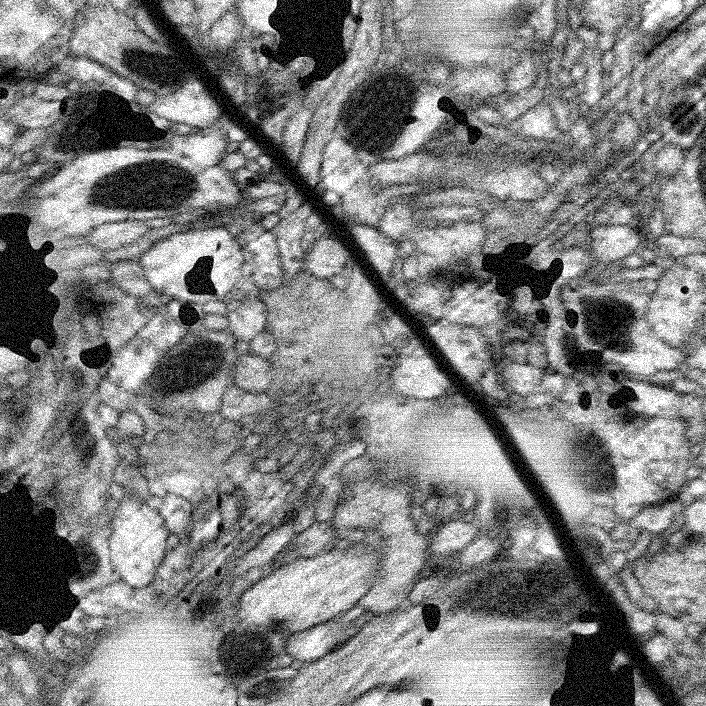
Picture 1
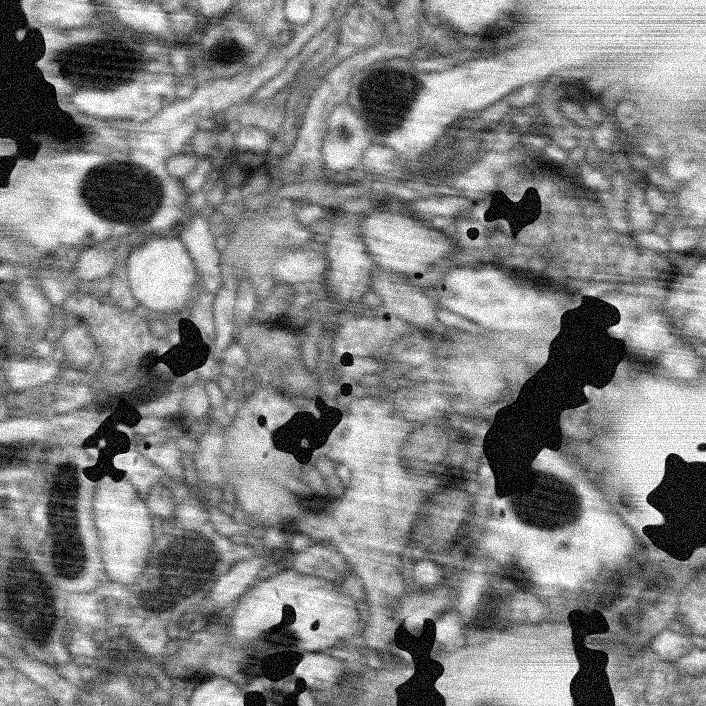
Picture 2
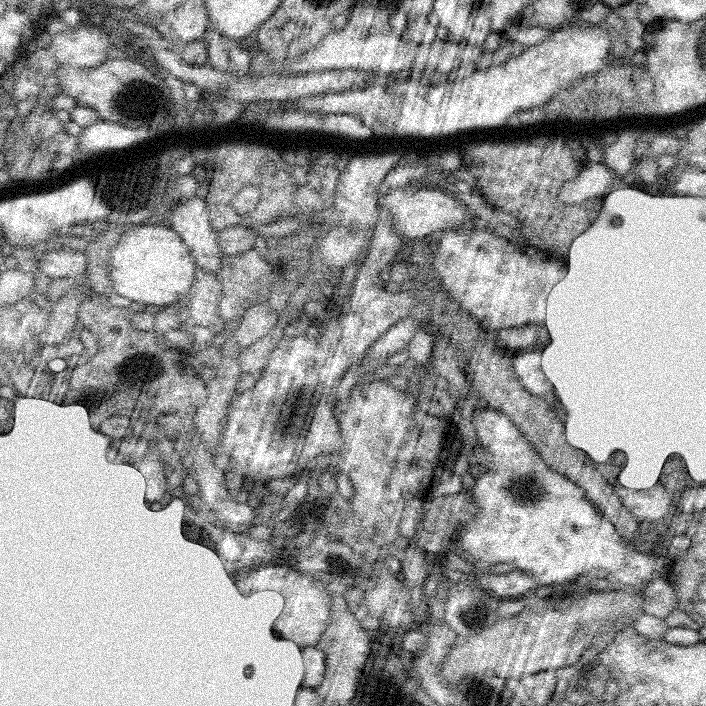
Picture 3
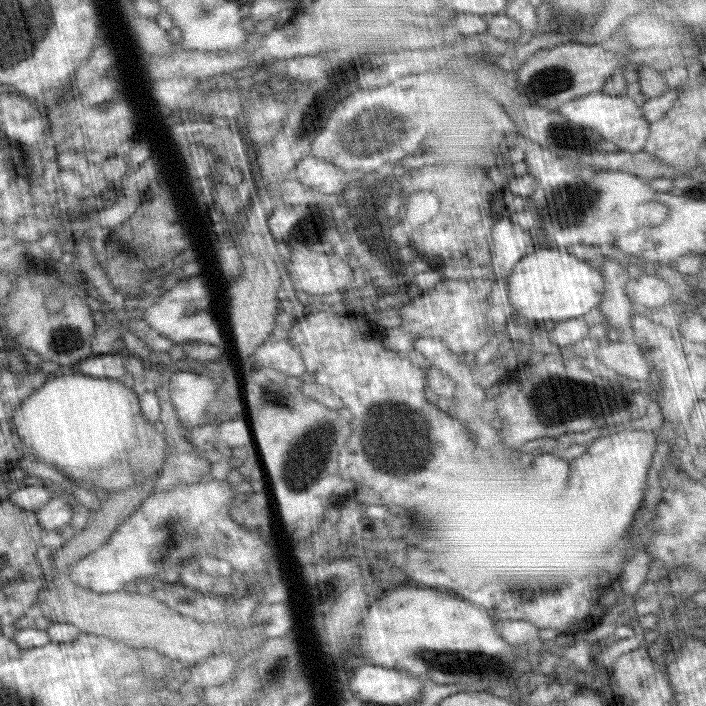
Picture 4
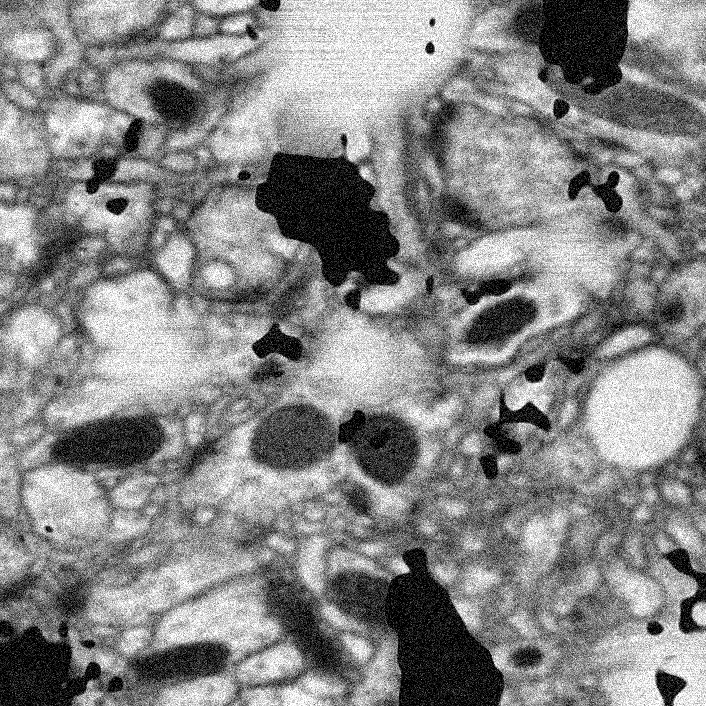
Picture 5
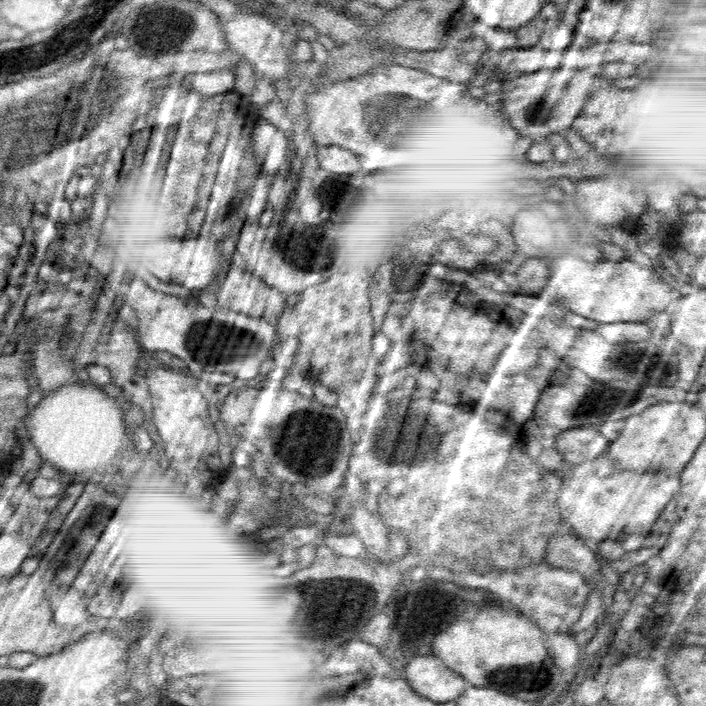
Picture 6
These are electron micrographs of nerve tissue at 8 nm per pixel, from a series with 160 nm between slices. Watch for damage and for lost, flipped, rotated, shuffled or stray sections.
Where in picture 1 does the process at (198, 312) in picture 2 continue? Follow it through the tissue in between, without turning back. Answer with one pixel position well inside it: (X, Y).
(246, 316)

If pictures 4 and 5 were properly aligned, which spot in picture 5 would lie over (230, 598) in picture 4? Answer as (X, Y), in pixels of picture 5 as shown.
(514, 624)

